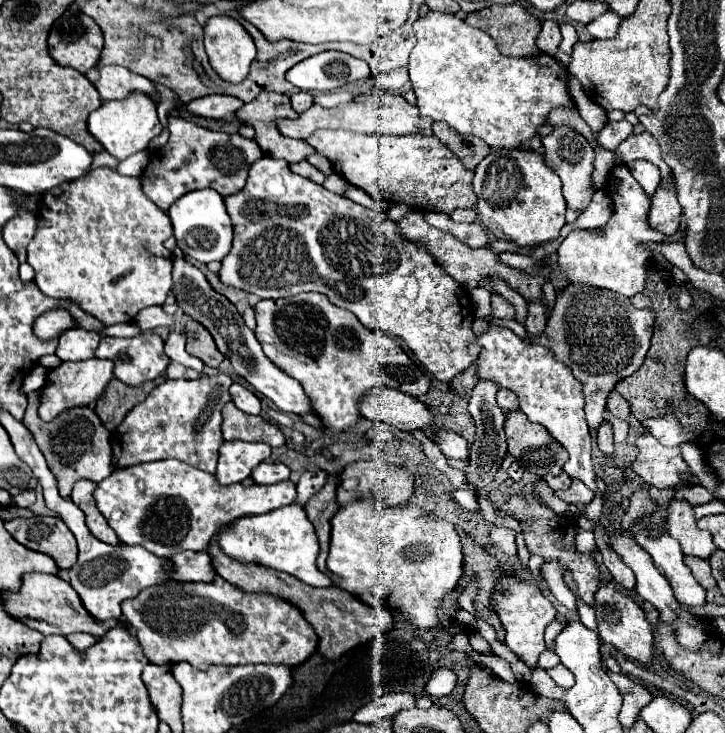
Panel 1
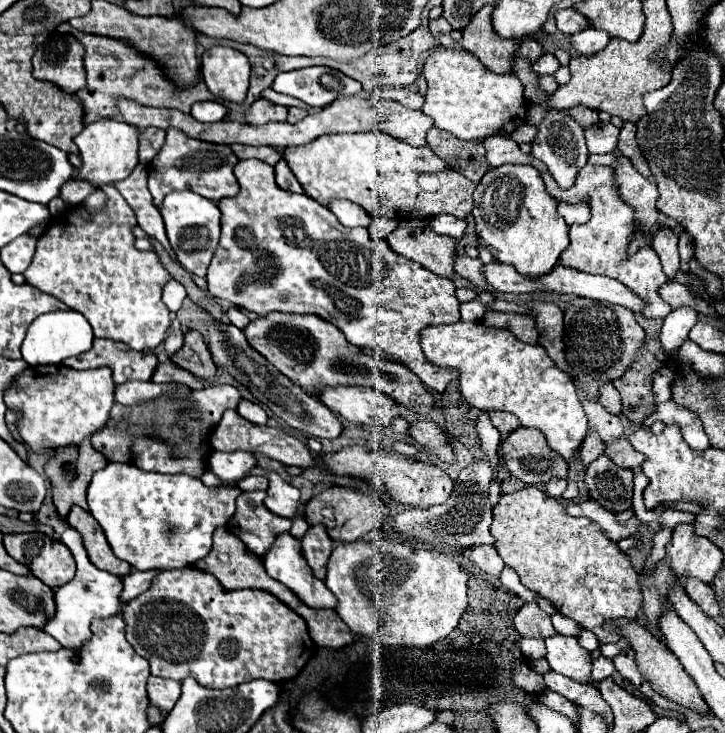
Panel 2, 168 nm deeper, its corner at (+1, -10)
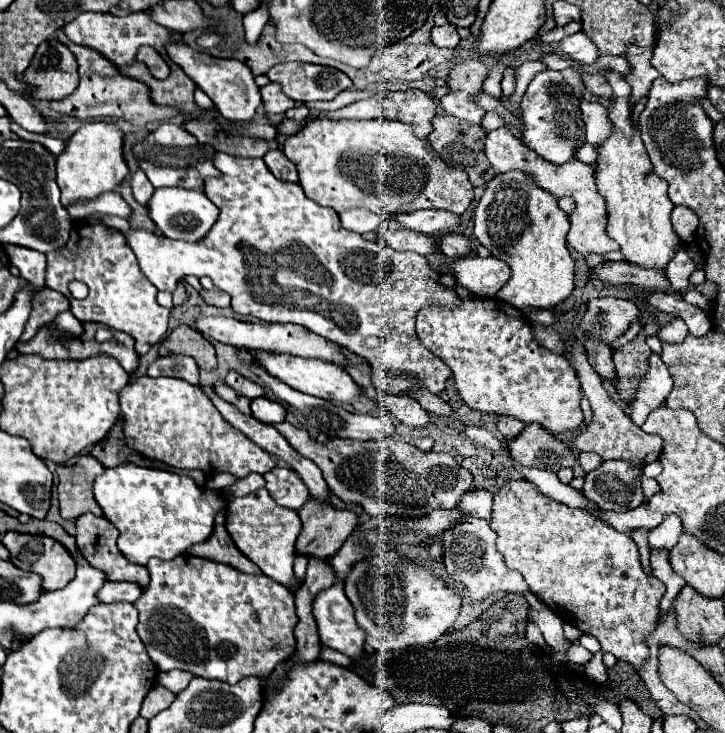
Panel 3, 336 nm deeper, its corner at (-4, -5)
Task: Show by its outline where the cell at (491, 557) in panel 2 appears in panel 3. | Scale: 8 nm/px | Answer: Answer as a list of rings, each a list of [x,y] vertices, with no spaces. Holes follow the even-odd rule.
[[[463,515],[459,523],[443,533],[443,563],[447,569],[447,575],[465,589],[463,599],[469,603],[479,603],[495,593],[515,593],[515,595],[527,595],[529,587],[519,575],[519,571],[511,571],[505,563],[501,553],[495,549],[497,535],[491,531],[489,521]]]

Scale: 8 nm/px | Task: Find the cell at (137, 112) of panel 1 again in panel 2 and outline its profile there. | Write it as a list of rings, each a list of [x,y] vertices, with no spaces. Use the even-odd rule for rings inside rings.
[[[102,118],[98,122],[86,124],[84,130],[74,138],[82,158],[82,168],[78,172],[78,178],[90,180],[94,186],[100,186],[102,182],[114,184],[118,180],[124,180],[138,164],[138,146],[140,146],[138,136],[140,136],[138,126],[114,118]]]

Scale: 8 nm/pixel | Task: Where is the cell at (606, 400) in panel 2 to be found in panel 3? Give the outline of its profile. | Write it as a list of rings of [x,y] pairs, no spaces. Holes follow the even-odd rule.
[[[587,337],[585,341],[585,351],[587,351],[587,359],[593,365],[593,369],[607,381],[611,381],[611,377],[617,377],[615,367],[613,367],[613,359],[611,359],[611,349],[607,343],[597,341],[595,337]]]

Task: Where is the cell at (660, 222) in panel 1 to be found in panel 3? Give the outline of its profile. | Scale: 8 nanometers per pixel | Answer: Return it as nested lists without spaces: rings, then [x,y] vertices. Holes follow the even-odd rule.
[[[679,249],[679,253],[677,253],[677,257],[673,257],[671,259],[671,265],[667,265],[667,269],[665,269],[665,275],[667,275],[667,279],[669,279],[669,283],[671,283],[671,289],[675,291],[675,293],[685,293],[687,289],[689,289],[689,277],[691,277],[691,273],[695,271],[697,267],[695,267],[695,263],[691,261],[691,257],[687,255],[687,251],[683,251],[683,249]]]

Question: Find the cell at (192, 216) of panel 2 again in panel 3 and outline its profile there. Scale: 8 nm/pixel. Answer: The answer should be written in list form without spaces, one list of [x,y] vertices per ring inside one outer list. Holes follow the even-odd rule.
[[[163,187],[155,189],[149,203],[149,217],[157,225],[157,229],[169,237],[169,239],[181,239],[181,241],[199,241],[205,237],[207,229],[211,229],[215,217],[219,215],[219,209],[205,197],[203,191],[193,189],[181,189],[181,187]]]

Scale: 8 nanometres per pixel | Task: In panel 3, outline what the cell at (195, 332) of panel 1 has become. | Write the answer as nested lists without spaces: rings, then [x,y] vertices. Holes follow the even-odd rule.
[[[179,325],[175,327],[166,340],[161,342],[159,348],[160,356],[168,354],[189,355],[195,359],[195,363],[201,369],[215,369],[217,367],[217,359],[215,359],[215,349],[211,345],[211,341],[207,341],[199,331],[195,331],[189,325]]]

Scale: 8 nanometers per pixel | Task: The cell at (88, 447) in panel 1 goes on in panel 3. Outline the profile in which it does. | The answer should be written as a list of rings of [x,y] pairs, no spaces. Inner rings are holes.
[[[91,455],[79,457],[79,463],[75,463],[73,467],[57,467],[59,505],[63,519],[75,521],[85,513],[93,513],[97,517],[103,515],[101,507],[93,497],[95,477],[99,477],[103,471],[103,465]]]

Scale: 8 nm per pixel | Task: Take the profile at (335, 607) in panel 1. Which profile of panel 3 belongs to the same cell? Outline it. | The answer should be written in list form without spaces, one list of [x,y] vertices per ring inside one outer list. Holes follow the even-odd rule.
[[[221,509],[219,515],[215,517],[215,527],[213,527],[211,537],[207,537],[207,541],[203,543],[191,545],[187,553],[193,557],[203,557],[203,559],[213,559],[219,563],[233,565],[235,569],[243,573],[261,573],[257,565],[253,565],[247,557],[243,557],[243,553],[239,553],[233,539],[229,537],[225,529],[225,509]]]

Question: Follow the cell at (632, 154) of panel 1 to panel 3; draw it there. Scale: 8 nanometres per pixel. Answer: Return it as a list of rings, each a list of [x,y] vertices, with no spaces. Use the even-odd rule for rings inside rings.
[[[583,143],[583,145],[581,145],[581,149],[575,153],[575,157],[577,157],[579,161],[583,161],[583,163],[595,163],[597,153],[595,153],[595,147],[593,147],[593,145]]]

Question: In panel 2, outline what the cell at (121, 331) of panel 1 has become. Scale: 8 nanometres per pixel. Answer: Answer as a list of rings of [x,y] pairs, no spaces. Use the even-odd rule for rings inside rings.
[[[66,310],[66,312],[46,312],[38,316],[22,342],[22,358],[30,366],[44,366],[44,364],[60,364],[70,356],[78,356],[92,348],[92,328],[80,312]]]

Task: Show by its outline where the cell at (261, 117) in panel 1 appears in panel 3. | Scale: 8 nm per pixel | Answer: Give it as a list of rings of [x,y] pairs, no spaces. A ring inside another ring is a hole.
[[[269,83],[265,87],[261,87],[261,97],[263,97],[263,105],[267,113],[285,113],[287,109],[295,107],[295,101],[289,99],[283,91],[279,83]]]

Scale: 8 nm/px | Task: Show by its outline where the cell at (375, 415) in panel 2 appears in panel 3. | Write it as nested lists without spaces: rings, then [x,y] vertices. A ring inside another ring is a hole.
[[[251,351],[251,357],[269,375],[277,377],[279,381],[287,383],[289,387],[293,387],[301,393],[321,397],[321,399],[327,399],[327,401],[341,401],[341,403],[353,403],[359,395],[363,395],[361,387],[339,365],[333,365],[333,363],[327,363],[327,361],[321,361],[321,359],[307,359],[307,357],[295,357],[295,355],[271,353],[271,351]]]

